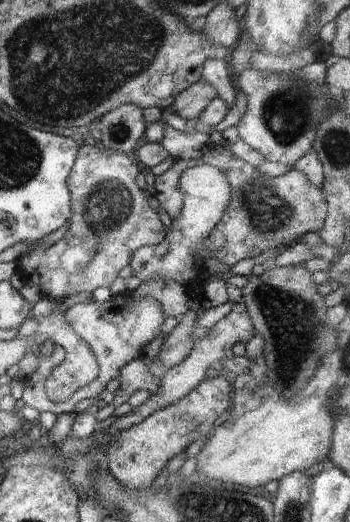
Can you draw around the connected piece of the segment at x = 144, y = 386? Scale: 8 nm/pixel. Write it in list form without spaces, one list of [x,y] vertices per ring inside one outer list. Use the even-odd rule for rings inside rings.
[[[141,358],[125,364],[116,380],[120,381],[120,386],[115,392],[117,402],[128,401],[130,396],[138,390],[146,390],[151,395],[156,394],[161,382],[149,372],[148,364],[144,363]]]

